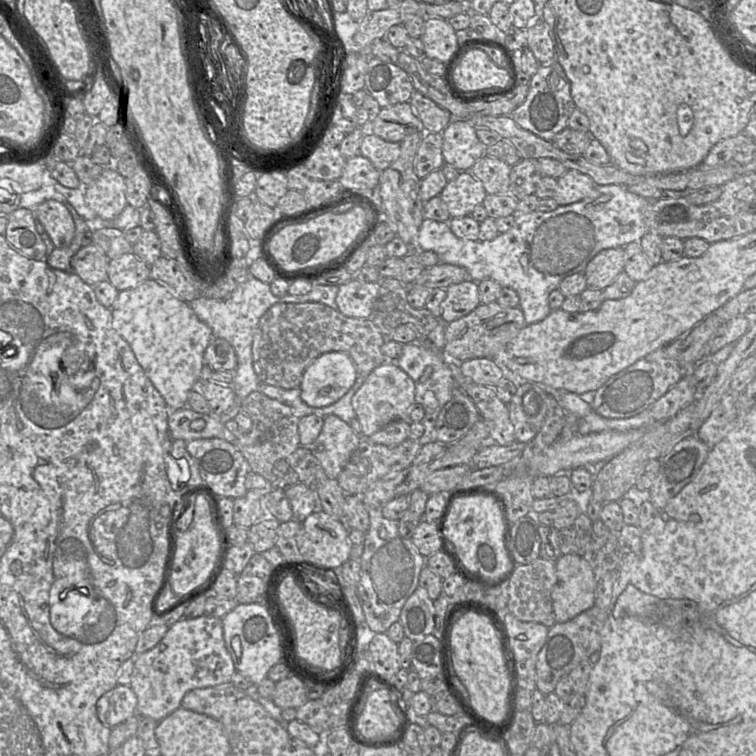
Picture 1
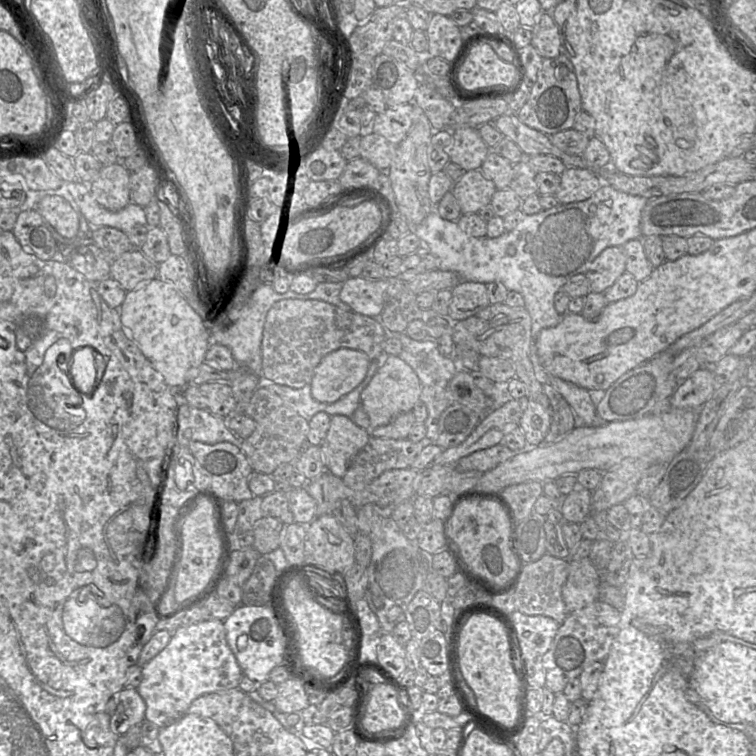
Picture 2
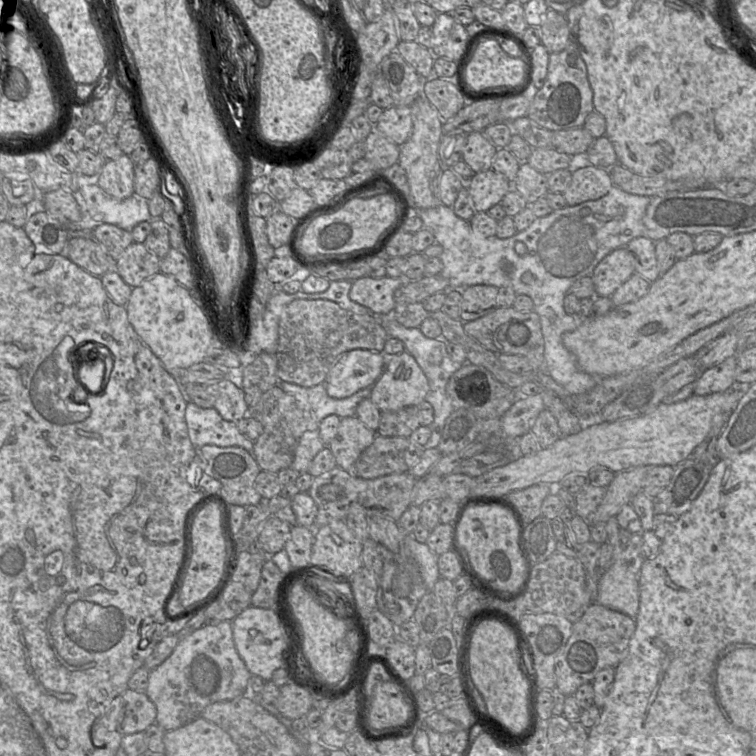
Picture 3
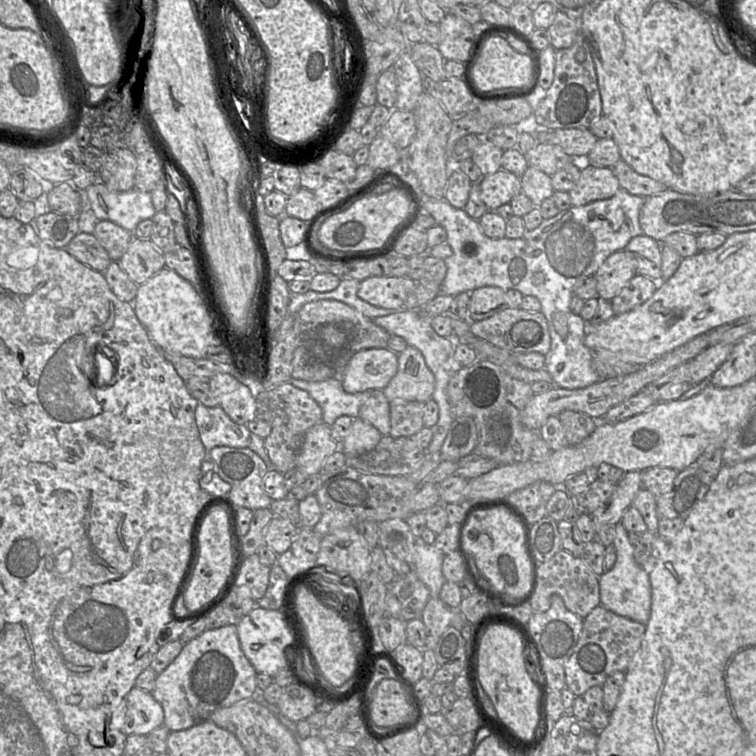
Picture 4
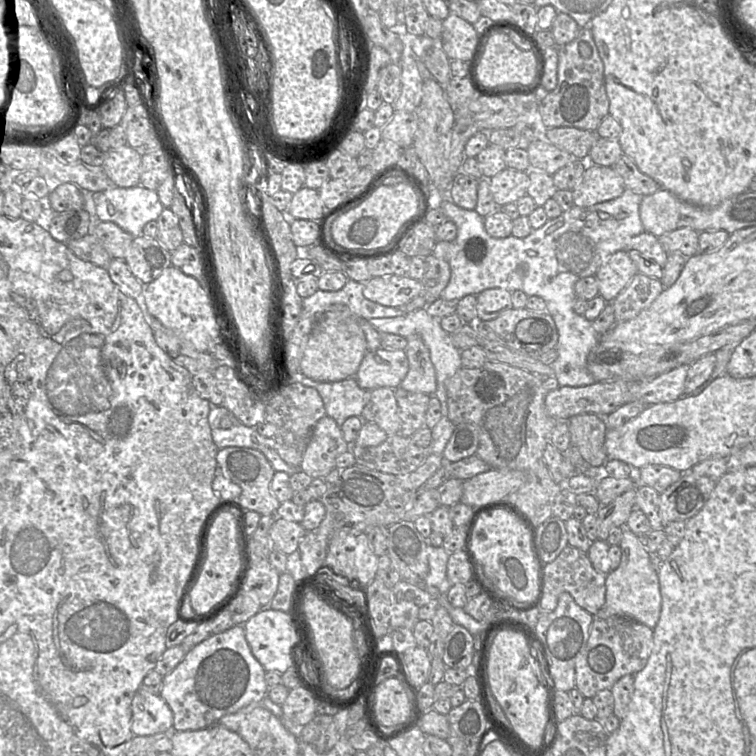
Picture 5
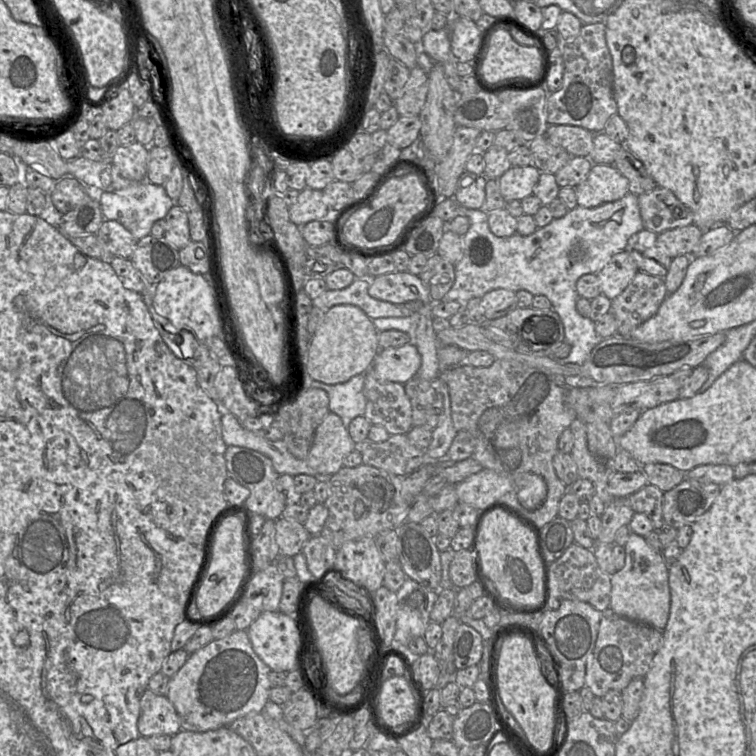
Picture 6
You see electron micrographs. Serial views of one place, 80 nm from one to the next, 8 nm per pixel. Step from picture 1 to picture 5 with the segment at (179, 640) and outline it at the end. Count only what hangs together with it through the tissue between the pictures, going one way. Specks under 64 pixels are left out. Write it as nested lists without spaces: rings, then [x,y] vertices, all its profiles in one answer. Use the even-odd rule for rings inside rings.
[[[243,625],[210,636],[190,650],[177,667],[163,678],[160,696],[173,713],[173,730],[208,728],[225,715],[261,704],[268,691],[265,673],[247,643]]]

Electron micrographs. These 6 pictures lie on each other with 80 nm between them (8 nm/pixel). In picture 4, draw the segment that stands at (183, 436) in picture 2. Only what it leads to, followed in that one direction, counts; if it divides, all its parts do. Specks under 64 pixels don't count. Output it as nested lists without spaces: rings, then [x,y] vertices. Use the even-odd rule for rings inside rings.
[[[199,403],[195,421],[206,451],[214,447],[248,448],[270,465],[264,439],[250,432],[246,425],[233,422],[220,406],[206,407]]]

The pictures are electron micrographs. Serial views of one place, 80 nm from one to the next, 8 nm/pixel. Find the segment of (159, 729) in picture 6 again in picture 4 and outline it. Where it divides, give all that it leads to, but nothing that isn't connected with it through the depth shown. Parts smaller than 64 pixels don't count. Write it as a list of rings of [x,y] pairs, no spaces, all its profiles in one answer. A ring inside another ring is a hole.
[[[134,686],[126,696],[126,716],[122,732],[147,736],[164,722],[164,711],[161,704],[151,692]]]

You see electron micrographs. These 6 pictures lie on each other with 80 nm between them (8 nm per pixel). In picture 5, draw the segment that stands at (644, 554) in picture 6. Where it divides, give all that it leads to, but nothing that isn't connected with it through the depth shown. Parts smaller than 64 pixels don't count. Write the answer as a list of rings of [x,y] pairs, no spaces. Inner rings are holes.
[[[626,524],[620,528],[623,532],[619,545],[622,557],[619,566],[606,576],[604,608],[615,615],[631,618],[654,628],[659,620],[662,604],[658,571],[652,565],[650,554],[643,548],[638,537]]]

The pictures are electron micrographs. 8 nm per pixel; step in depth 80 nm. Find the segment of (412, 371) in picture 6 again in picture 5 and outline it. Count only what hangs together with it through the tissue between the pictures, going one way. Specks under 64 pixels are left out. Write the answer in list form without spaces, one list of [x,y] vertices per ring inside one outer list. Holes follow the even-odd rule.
[[[380,347],[365,354],[354,377],[365,390],[380,387],[396,389],[405,378],[408,367],[405,350]]]

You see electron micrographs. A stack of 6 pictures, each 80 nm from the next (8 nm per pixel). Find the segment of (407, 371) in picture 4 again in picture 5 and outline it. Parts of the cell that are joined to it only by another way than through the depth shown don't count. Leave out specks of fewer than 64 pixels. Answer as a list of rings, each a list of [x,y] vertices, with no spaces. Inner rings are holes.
[[[410,335],[407,341],[405,353],[409,367],[399,387],[409,392],[432,396],[436,391],[436,373],[429,349],[419,335]]]

